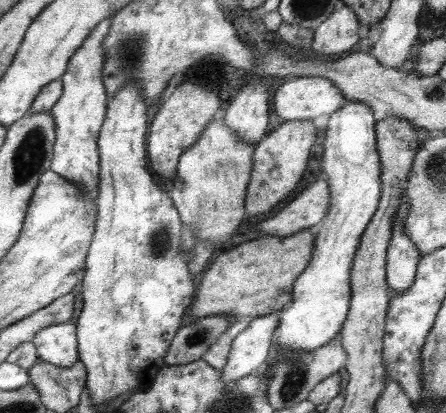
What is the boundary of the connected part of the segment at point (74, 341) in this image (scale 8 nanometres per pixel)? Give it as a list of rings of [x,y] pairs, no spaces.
[[[76,320],[43,329],[33,342],[39,349],[41,359],[56,365],[68,368],[80,360],[79,329]]]

